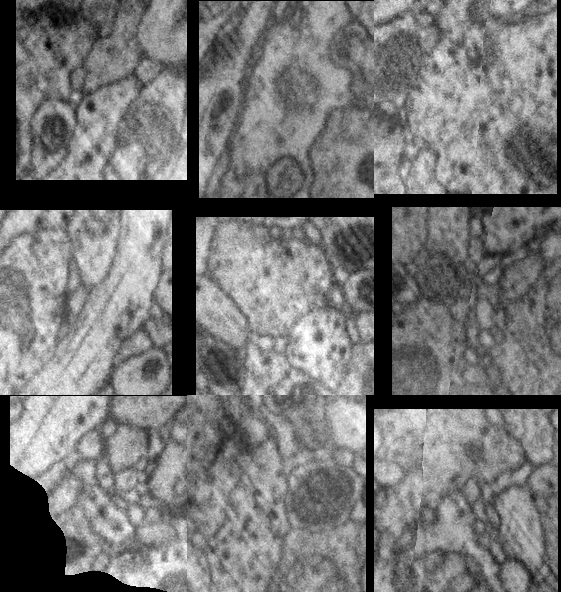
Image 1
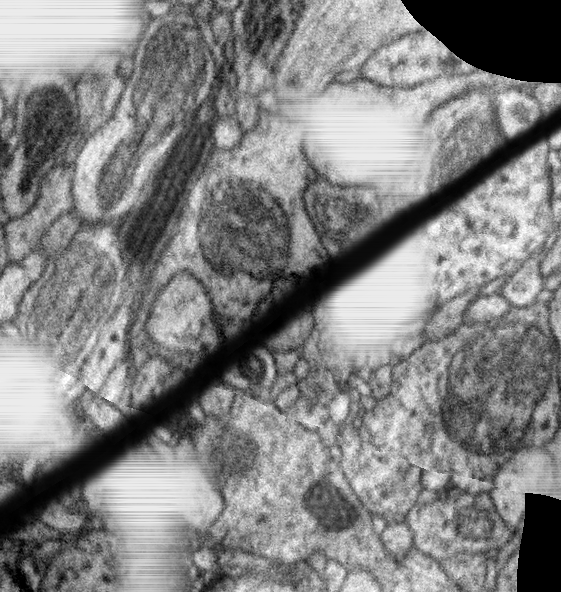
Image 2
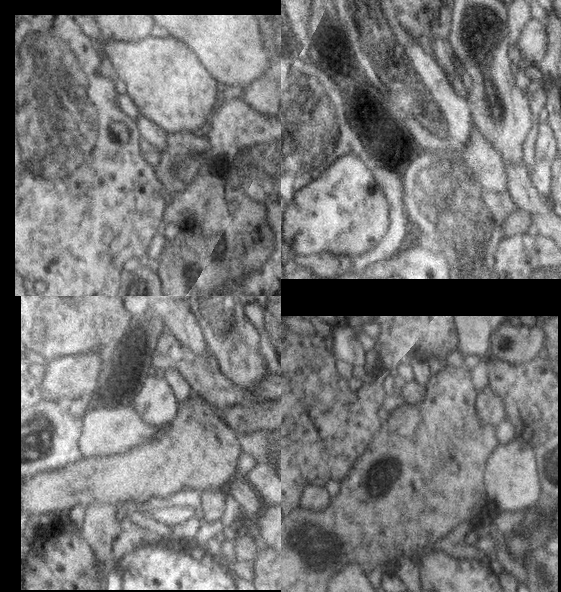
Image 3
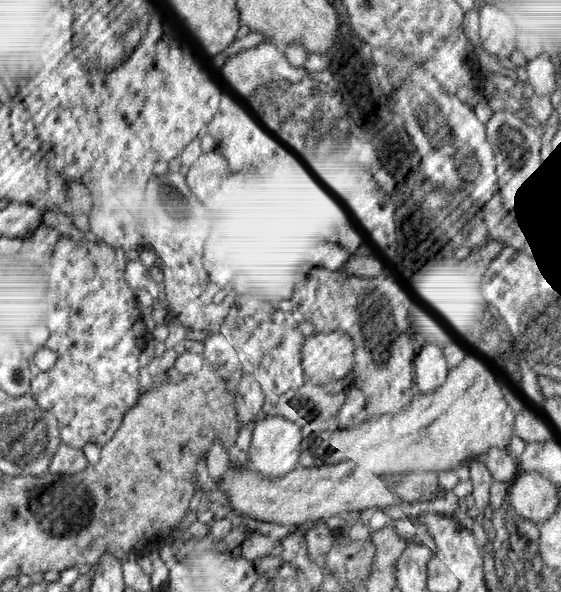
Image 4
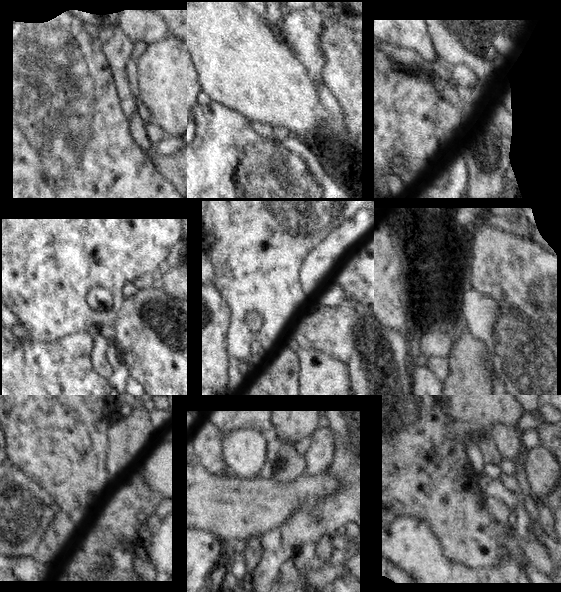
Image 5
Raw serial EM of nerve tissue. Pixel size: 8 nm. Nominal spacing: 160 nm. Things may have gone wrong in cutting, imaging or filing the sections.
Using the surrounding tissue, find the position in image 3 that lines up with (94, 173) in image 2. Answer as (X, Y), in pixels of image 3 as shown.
(433, 83)

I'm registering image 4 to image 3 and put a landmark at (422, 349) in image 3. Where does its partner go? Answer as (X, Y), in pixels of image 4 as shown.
(189, 318)

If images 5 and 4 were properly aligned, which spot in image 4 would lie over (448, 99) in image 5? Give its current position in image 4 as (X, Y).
(472, 41)

